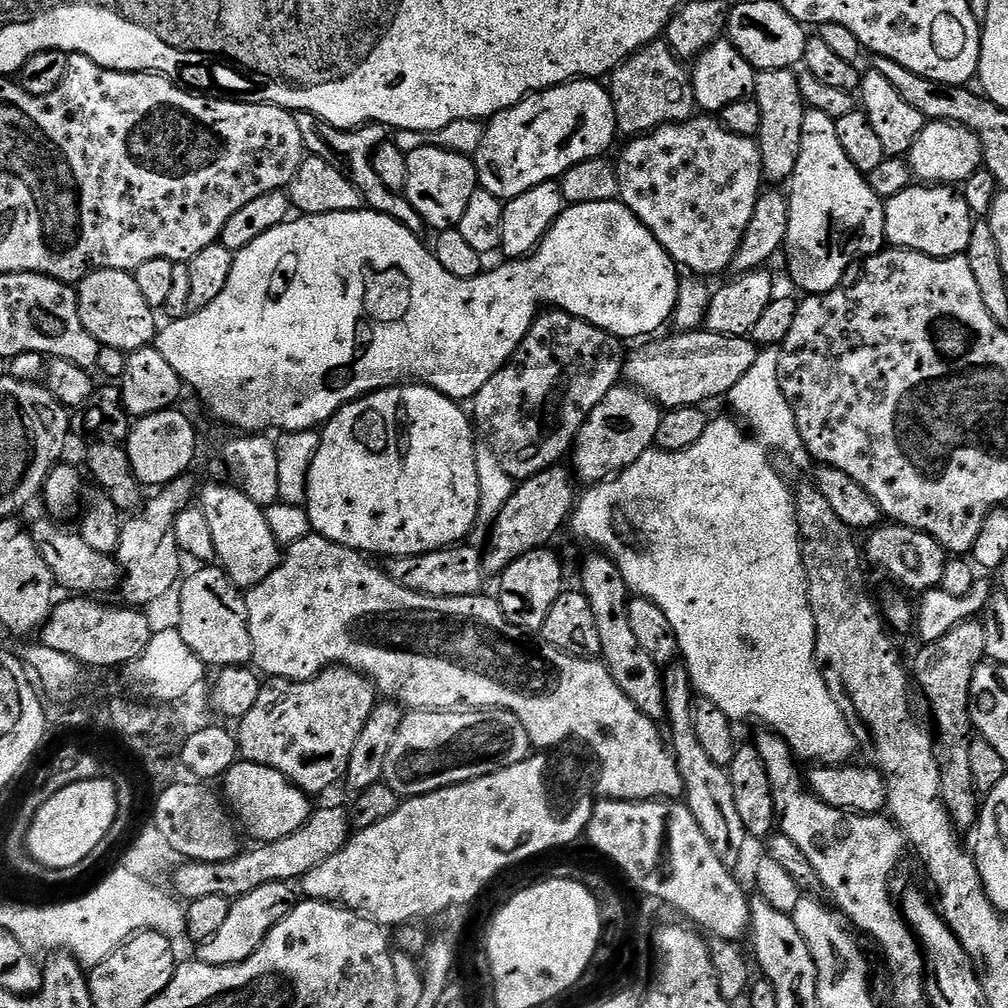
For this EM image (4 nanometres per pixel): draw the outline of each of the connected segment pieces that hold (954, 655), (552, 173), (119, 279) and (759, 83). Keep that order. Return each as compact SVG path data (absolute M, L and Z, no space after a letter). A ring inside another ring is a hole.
M964 619L962 626L951 626L947 631L940 632L938 642L930 642L919 649L921 652L910 664L910 672L915 687L917 684L921 694L928 699L928 708L936 723L934 736L938 741L940 761L940 797L952 823L964 830L975 825L978 815L978 793L970 778L970 746L974 739L970 686L974 670L986 660L986 630L979 619Z
M592 78L569 80L556 88L533 92L513 108L491 117L484 129L482 146L478 146L474 157L479 187L490 190L490 194L507 202L518 198L518 194L526 194L526 190L534 190L534 186L542 186L542 182L559 181L566 170L570 170L570 166L578 166L578 162L601 159L607 153L604 151L618 140L618 133L611 91L600 84L603 83Z
M99 268L80 281L76 301L82 326L86 326L88 333L101 346L112 348L117 354L127 354L149 347L155 341L157 313L146 306L146 298L142 298L142 293L138 291L138 282L133 273Z
M790 68L757 71L754 98L758 102L758 110L762 110L758 143L765 181L772 186L787 185L794 174L794 166L798 166L798 150L802 145L802 122L806 111L797 73Z

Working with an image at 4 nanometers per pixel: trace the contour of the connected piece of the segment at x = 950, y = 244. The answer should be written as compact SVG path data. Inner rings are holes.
M913 186L894 194L884 206L884 239L891 247L907 248L910 252L921 252L927 256L950 258L963 256L970 246L970 234L974 217L966 198L952 186Z

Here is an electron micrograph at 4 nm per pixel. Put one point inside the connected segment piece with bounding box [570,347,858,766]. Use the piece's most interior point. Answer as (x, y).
(709, 534)

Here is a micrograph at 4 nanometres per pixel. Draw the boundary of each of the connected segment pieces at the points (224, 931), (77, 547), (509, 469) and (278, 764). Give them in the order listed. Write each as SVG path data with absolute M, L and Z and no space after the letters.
M270 882L232 901L230 915L218 930L218 934L214 934L214 938L210 938L205 944L199 945L198 959L203 964L221 968L227 964L240 964L250 958L250 954L254 954L254 950L262 946L266 934L270 934L270 930L274 930L274 926L278 926L278 922L282 922L282 918L286 918L296 907L298 896L294 888L292 893L292 888L293 885L288 882Z
M55 519L40 520L31 525L30 531L34 538L34 546L38 546L38 554L50 566L50 574L56 579L57 585L64 588L68 594L100 594L96 592L108 592L121 579L122 573L117 561L112 556L98 554L81 538L79 531L63 528L63 523Z
M563 310L541 311L540 315L536 317L536 321L530 326L526 338L522 338L516 353L508 360L508 364L502 366L502 370L498 370L498 374L494 374L494 378L490 378L490 382L486 382L486 386L482 386L482 390L478 390L478 394L471 401L470 416L474 421L475 431L483 437L488 447L498 458L498 462L502 462L502 470L506 470L506 474L511 476L513 480L523 482L530 479L531 476L537 476L540 472L545 472L546 469L559 465L563 461L560 459L563 456L565 459L569 455L570 449L575 445L580 427L586 422L586 418L592 413L594 406L598 406L598 402L602 402L602 398L606 398L608 391L621 383L625 359L626 348L620 337L612 336L606 330Z
M326 668L313 680L273 679L261 687L254 710L239 721L240 755L278 770L303 792L324 792L345 779L350 750L377 703L372 681L353 668Z

